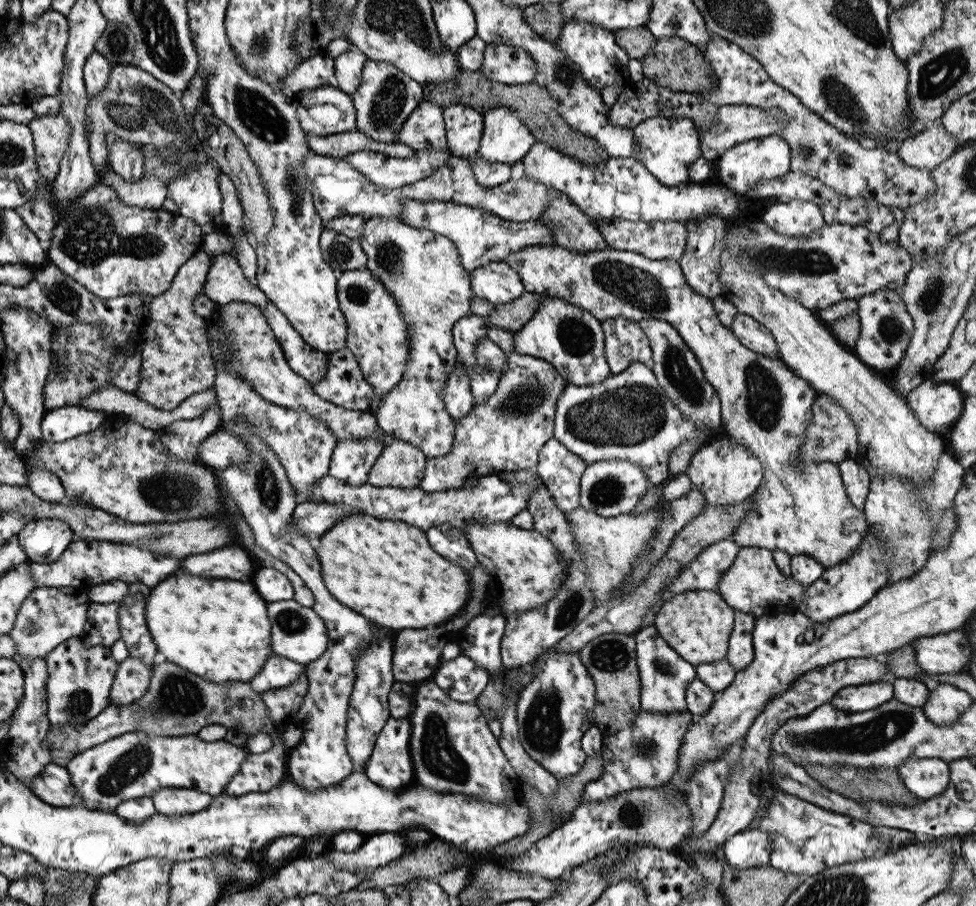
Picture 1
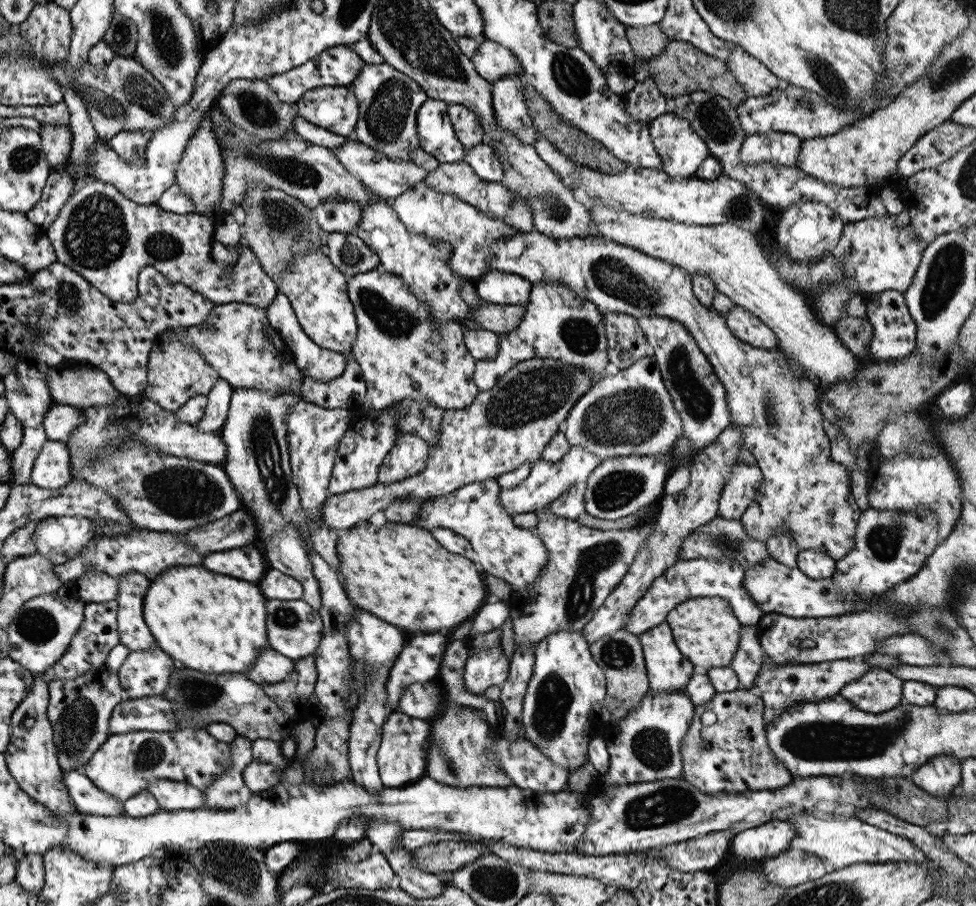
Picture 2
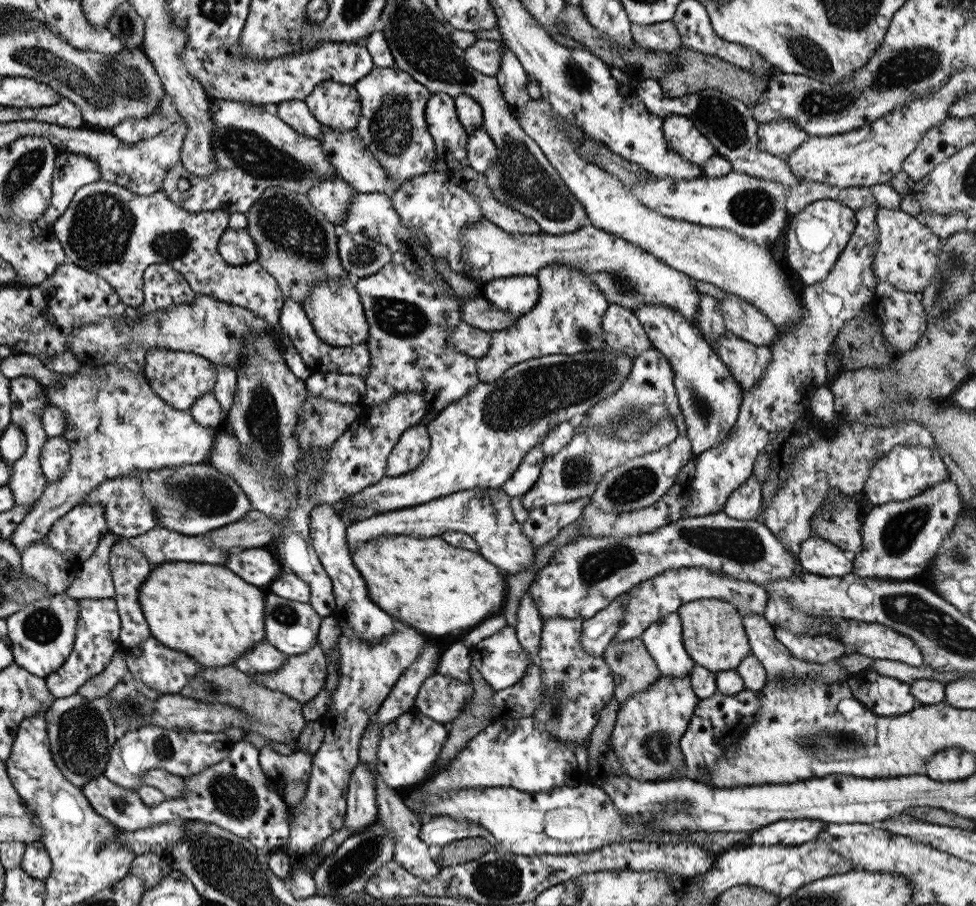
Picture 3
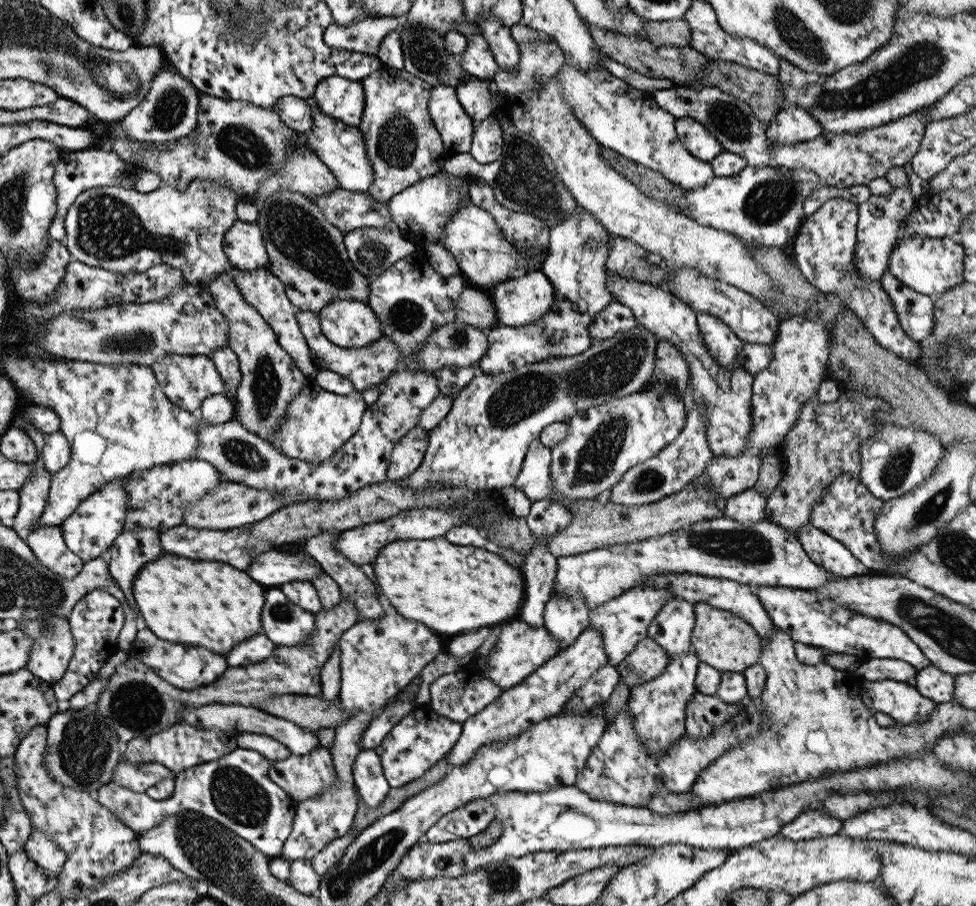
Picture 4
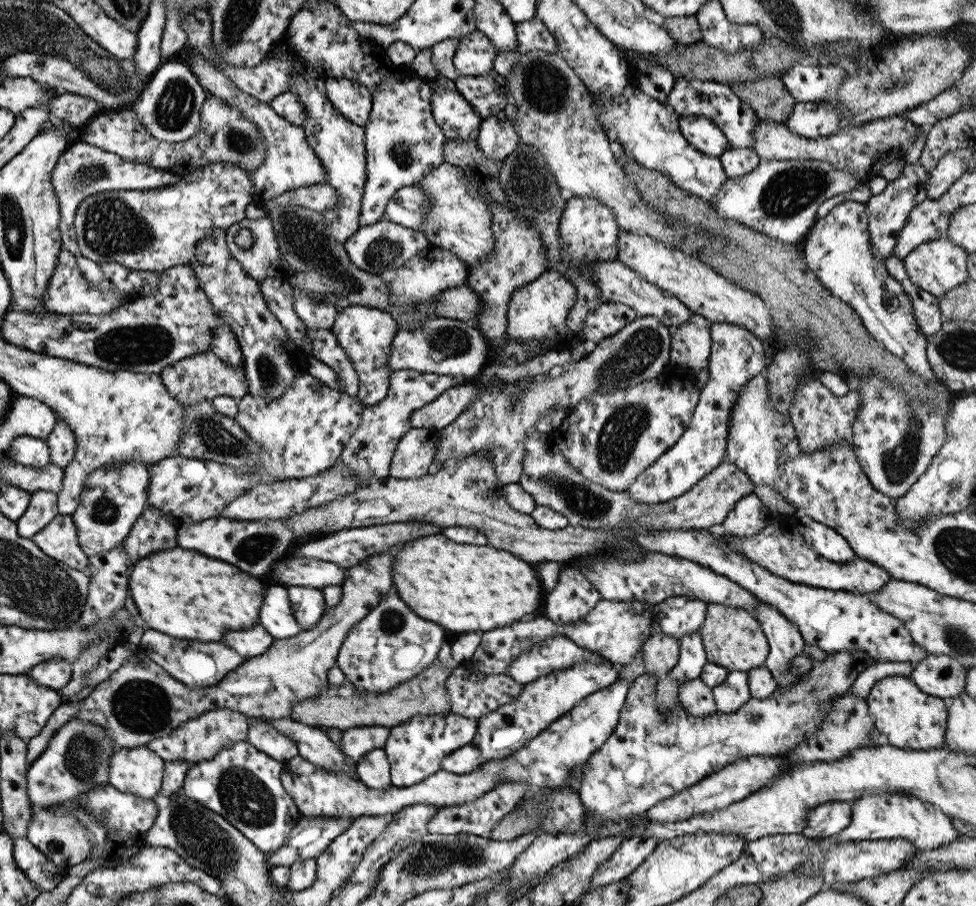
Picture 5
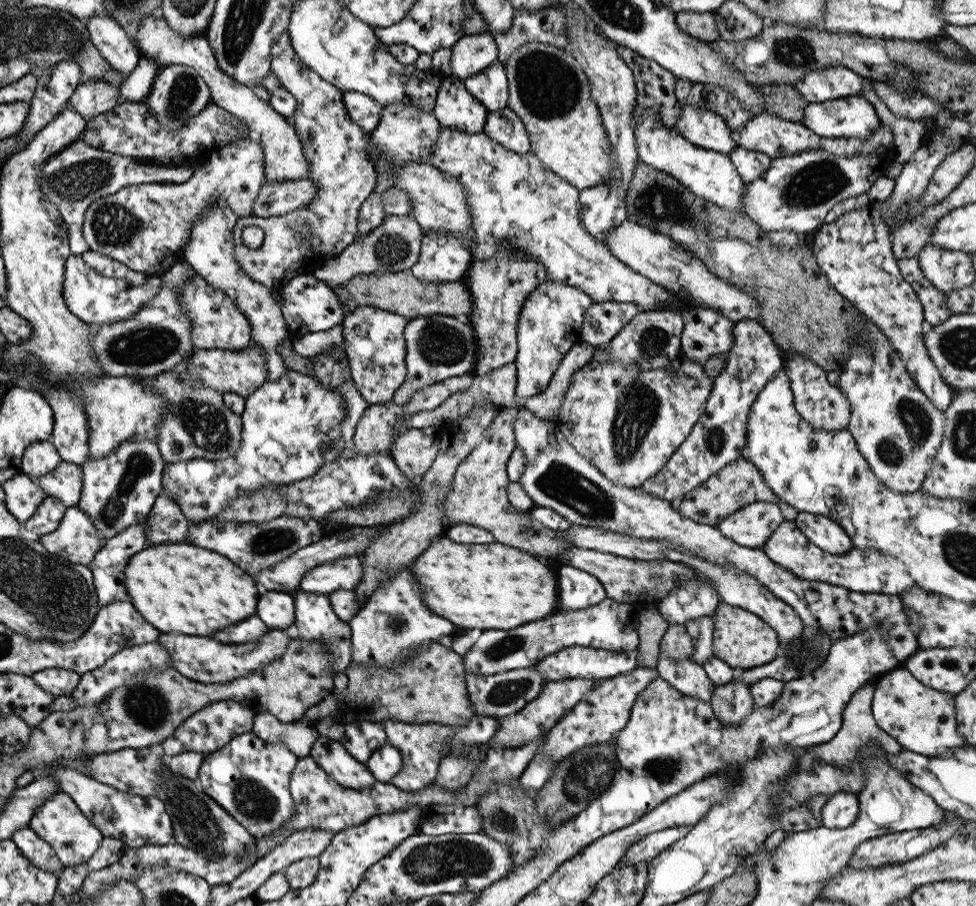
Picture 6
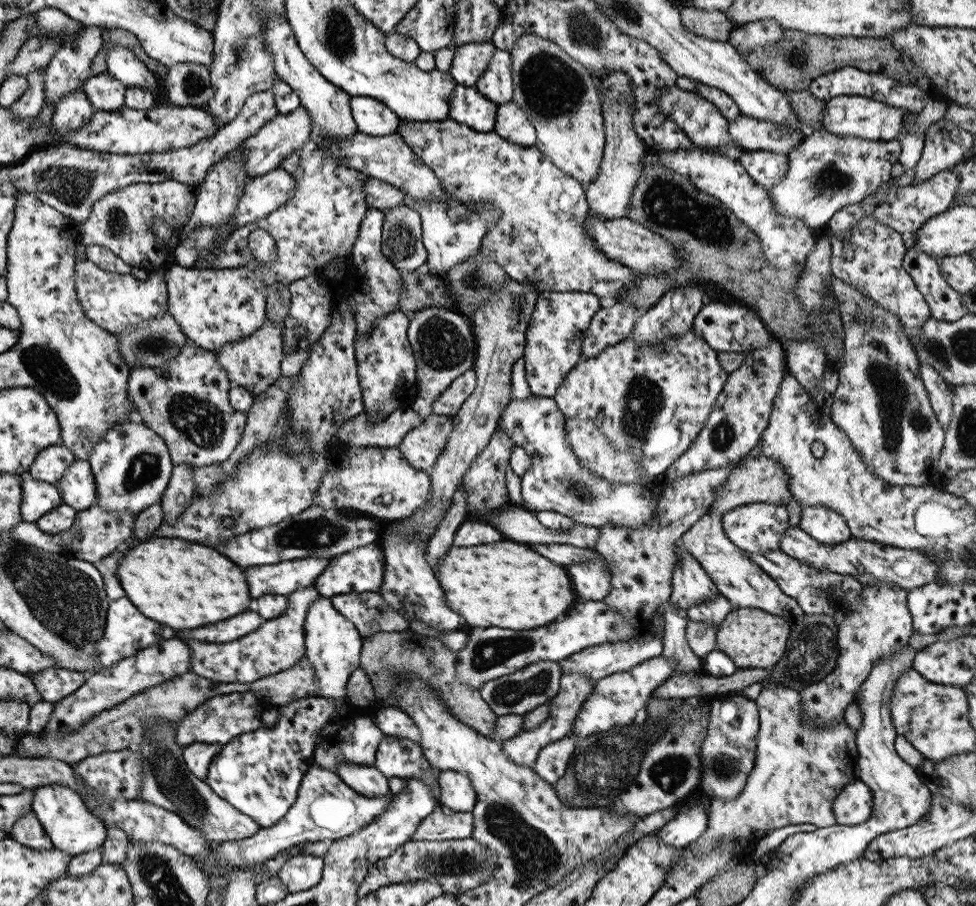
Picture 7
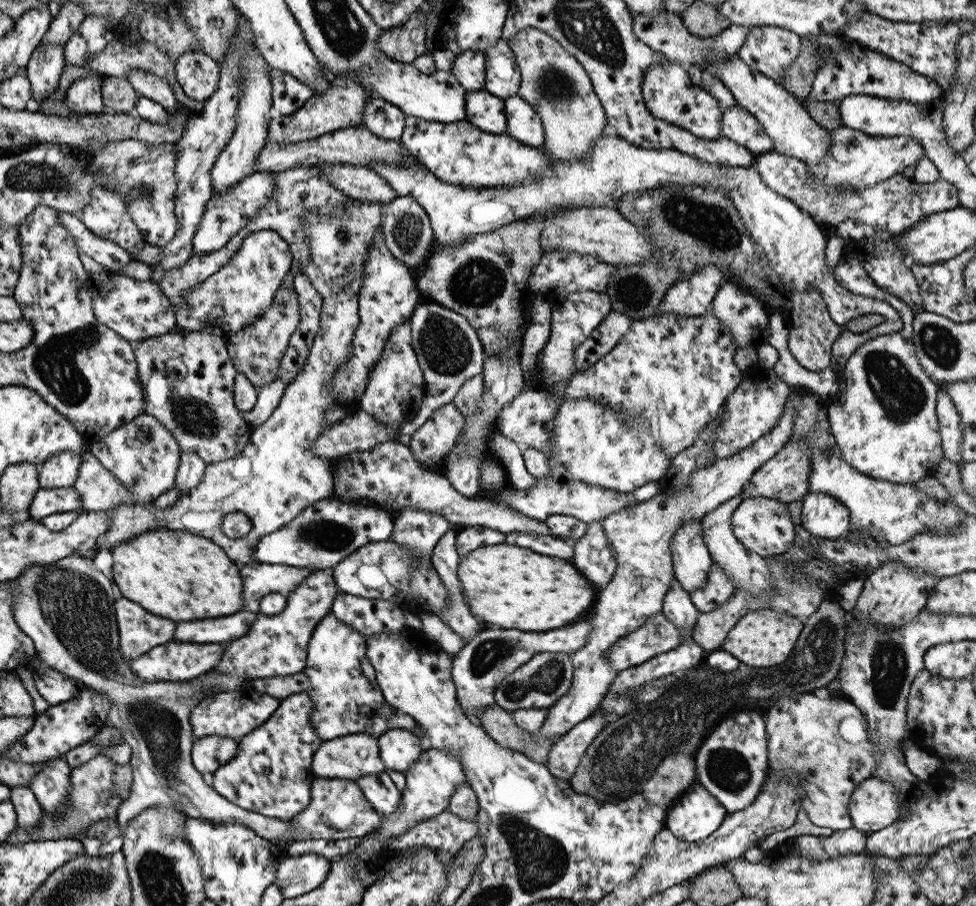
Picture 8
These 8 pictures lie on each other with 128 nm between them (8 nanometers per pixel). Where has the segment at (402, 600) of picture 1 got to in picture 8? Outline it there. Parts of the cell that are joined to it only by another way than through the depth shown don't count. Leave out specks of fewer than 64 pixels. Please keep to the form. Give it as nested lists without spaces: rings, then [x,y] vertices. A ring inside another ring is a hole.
[[[513,544],[481,546],[461,556],[457,562],[457,579],[461,581],[461,593],[469,605],[469,611],[483,622],[503,626],[503,629],[553,630],[579,620],[591,610],[591,598],[595,600],[595,590],[577,572],[569,560],[537,554],[528,548]]]

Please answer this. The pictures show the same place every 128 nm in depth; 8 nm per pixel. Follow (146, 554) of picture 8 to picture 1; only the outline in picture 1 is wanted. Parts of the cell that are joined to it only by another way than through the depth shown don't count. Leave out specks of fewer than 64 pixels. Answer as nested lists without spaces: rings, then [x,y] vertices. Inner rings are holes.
[[[179,572],[179,574],[173,574],[173,576],[168,575],[150,589],[145,601],[144,614],[147,630],[156,646],[156,652],[161,652],[167,662],[176,664],[181,669],[185,668],[191,674],[213,683],[227,681],[249,682],[249,679],[259,672],[259,668],[261,668],[261,664],[265,663],[267,656],[273,654],[271,646],[269,646],[271,640],[269,638],[269,622],[267,622],[267,616],[265,616],[266,603],[266,600],[259,598],[259,594],[255,592],[255,588],[251,584],[243,584],[243,582],[235,582],[235,580],[207,580],[207,578],[197,578],[197,576]]]

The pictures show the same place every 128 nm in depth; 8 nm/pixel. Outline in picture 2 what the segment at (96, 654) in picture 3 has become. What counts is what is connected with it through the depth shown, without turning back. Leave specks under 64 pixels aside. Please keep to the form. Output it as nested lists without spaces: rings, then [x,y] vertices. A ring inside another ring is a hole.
[[[115,599],[84,605],[81,625],[79,625],[77,632],[73,634],[67,650],[59,658],[58,662],[55,662],[53,666],[41,673],[41,680],[45,684],[49,684],[51,680],[57,680],[57,678],[73,680],[73,678],[77,678],[77,676],[81,676],[81,674],[85,674],[89,670],[95,670],[97,666],[104,664],[110,650],[119,643],[119,634],[116,630],[117,607],[118,604]]]

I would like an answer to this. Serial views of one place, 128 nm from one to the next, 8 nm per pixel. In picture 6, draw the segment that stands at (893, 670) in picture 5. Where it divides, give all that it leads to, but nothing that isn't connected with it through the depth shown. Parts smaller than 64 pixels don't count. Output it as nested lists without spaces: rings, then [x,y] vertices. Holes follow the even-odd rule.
[[[876,678],[870,682],[865,682],[863,686],[859,686],[855,692],[849,698],[849,702],[845,704],[845,708],[842,713],[842,726],[839,731],[825,743],[818,743],[815,745],[815,749],[808,748],[806,754],[803,756],[802,766],[807,767],[814,761],[814,758],[819,758],[821,762],[825,762],[835,768],[847,768],[855,760],[858,753],[858,749],[868,742],[876,742],[882,747],[882,750],[886,754],[897,755],[903,752],[902,747],[892,738],[889,734],[883,733],[876,726],[875,719],[873,719],[871,713],[871,698],[870,688],[873,686]]]

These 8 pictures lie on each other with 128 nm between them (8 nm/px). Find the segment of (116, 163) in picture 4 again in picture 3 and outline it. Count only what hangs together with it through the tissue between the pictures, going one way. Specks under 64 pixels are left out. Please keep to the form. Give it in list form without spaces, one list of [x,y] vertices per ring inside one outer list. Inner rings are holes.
[[[58,152],[51,176],[51,198],[47,210],[35,224],[50,228],[58,216],[63,214],[75,191],[90,182],[99,181],[99,167],[85,155]]]

